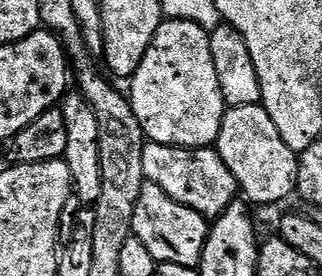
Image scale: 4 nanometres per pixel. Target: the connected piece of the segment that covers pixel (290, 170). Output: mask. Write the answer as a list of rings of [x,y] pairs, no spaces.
[[[262,103],[227,108],[224,111],[217,151],[225,166],[229,166],[233,178],[237,178],[240,193],[252,205],[279,204],[296,195],[298,155],[285,146],[285,138],[281,138],[277,126],[273,126],[273,118],[269,118]]]

